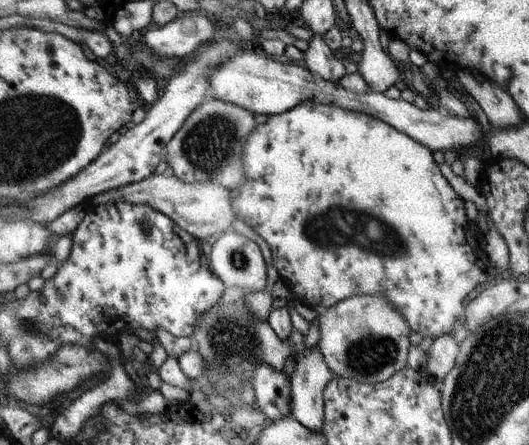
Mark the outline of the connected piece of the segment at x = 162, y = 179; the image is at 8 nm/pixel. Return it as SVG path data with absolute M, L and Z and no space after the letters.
M151 174L141 181L109 190L89 198L91 205L115 204L117 201L128 204L145 204L151 209L172 219L183 231L196 240L204 241L207 236L225 232L230 223L236 219L230 209L230 191L220 185L215 178L200 178L198 181L178 180L173 174Z

